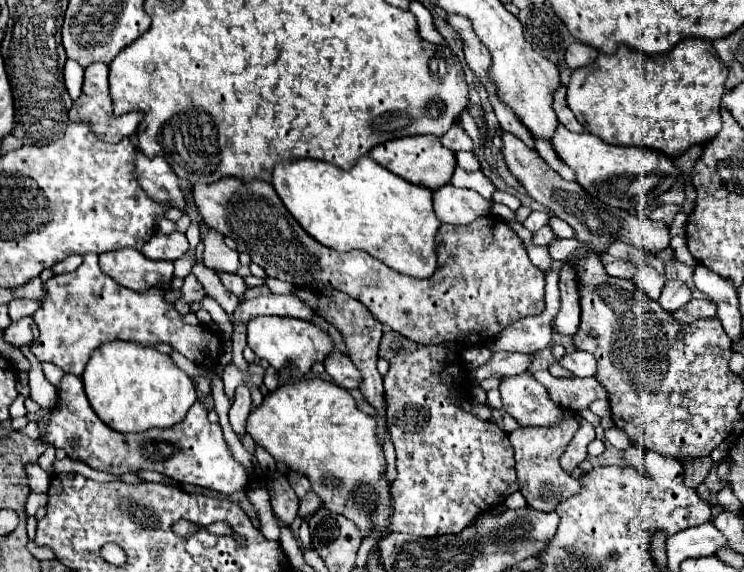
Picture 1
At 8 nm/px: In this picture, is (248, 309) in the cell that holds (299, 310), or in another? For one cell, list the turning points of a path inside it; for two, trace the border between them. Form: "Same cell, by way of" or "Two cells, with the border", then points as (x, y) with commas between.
Same cell, by way of (278, 300), (264, 301)

